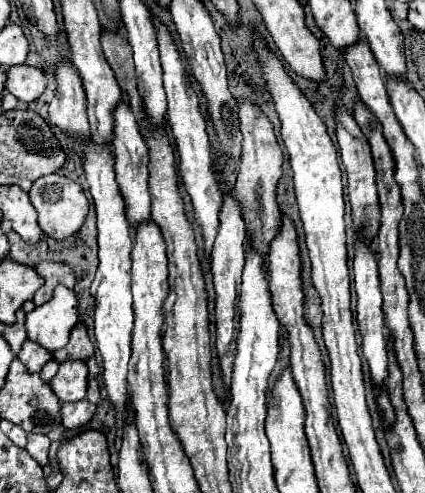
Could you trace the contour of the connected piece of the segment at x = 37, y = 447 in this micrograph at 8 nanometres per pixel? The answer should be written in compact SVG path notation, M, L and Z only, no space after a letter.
M29 433L27 435L27 451L35 457L35 461L39 463L39 465L47 465L49 463L49 459L47 459L47 453L49 453L49 445L51 445L51 441L49 441L49 437L47 435L37 435L37 433Z

